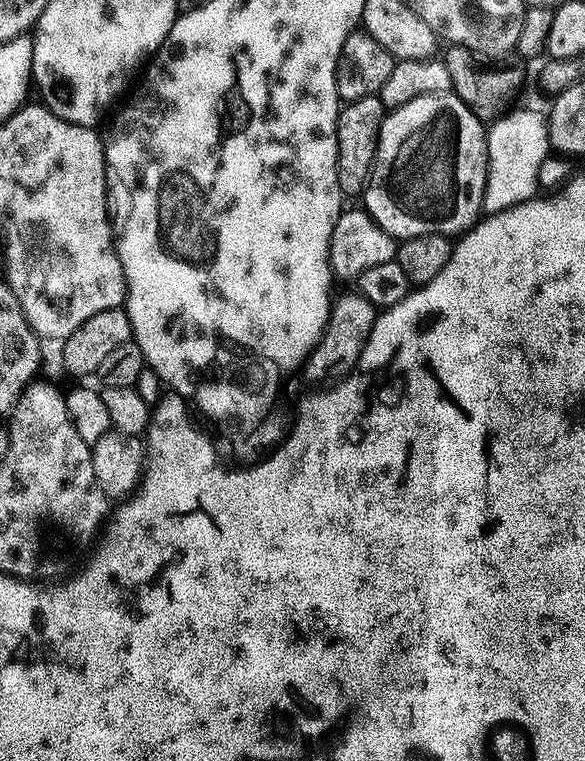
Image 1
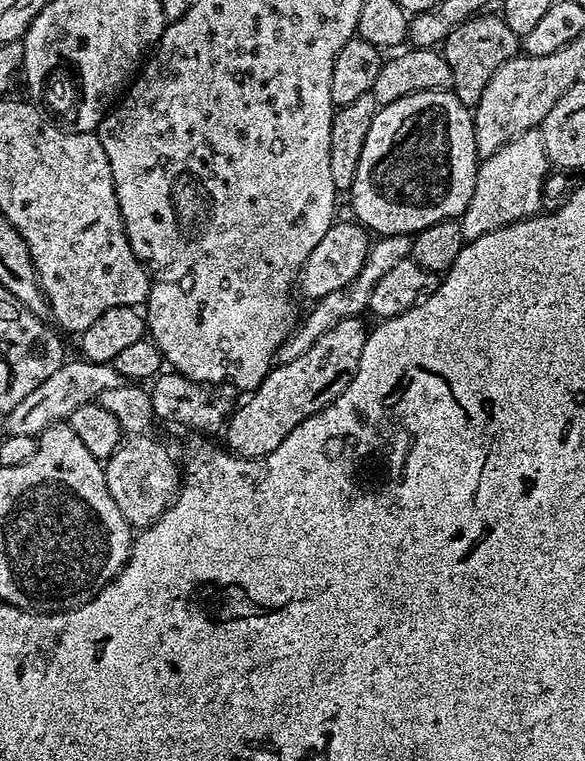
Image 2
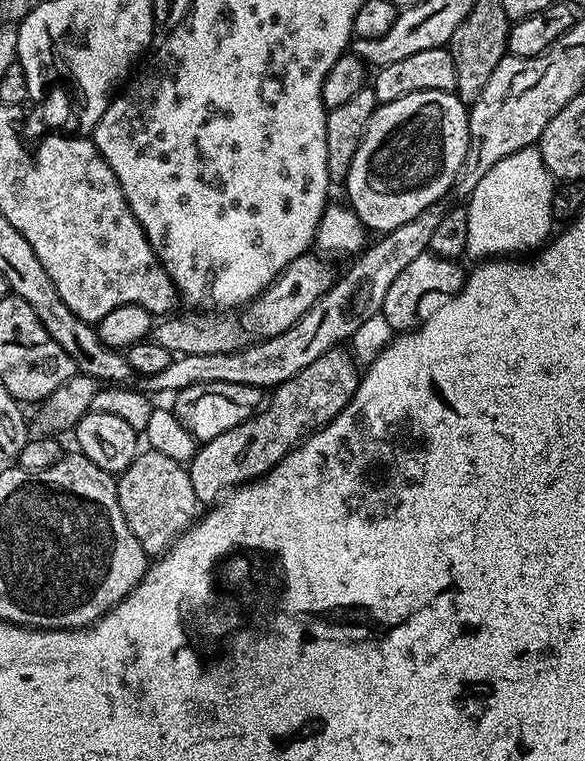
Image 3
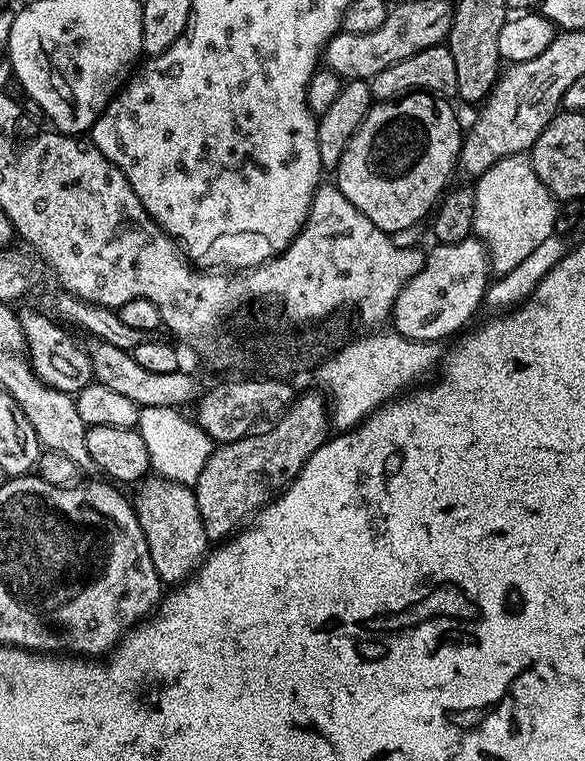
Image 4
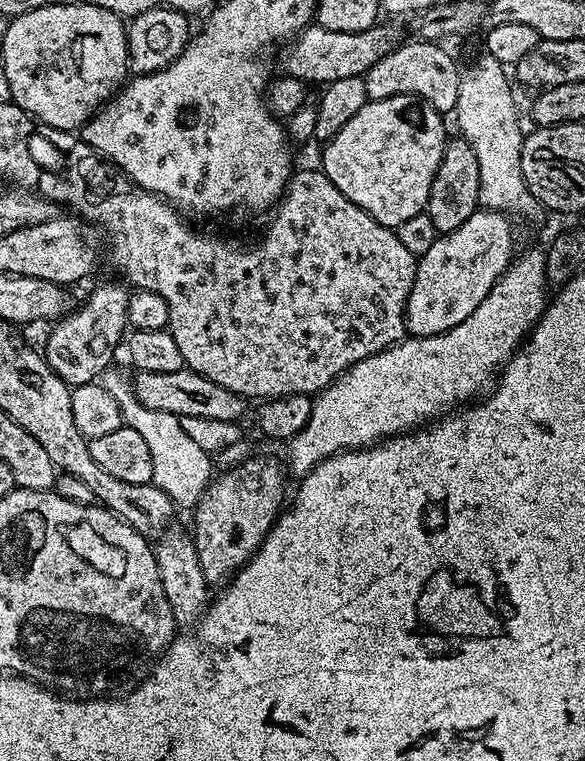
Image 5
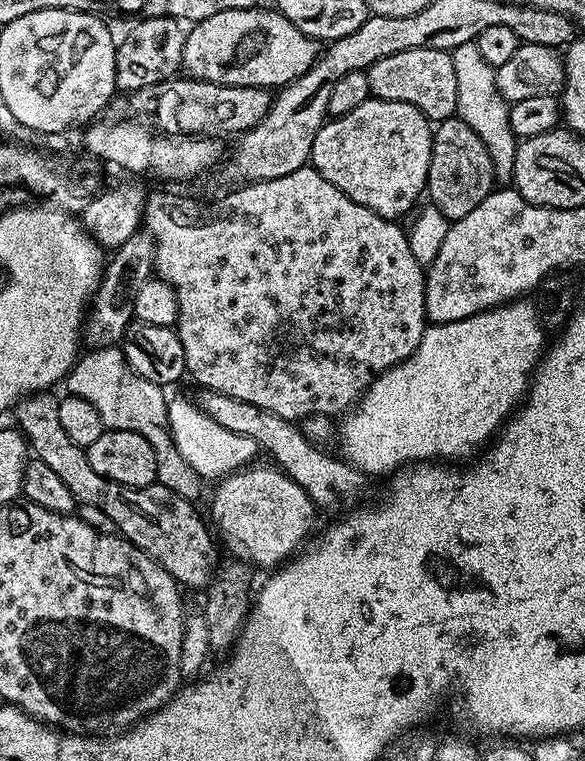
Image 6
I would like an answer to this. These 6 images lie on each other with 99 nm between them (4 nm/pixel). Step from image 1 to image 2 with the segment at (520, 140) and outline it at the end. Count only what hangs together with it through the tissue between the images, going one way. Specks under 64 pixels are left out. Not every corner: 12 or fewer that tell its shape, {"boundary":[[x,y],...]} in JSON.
{"boundary":[[515,143],[480,165],[465,241],[537,215],[550,168]]}

